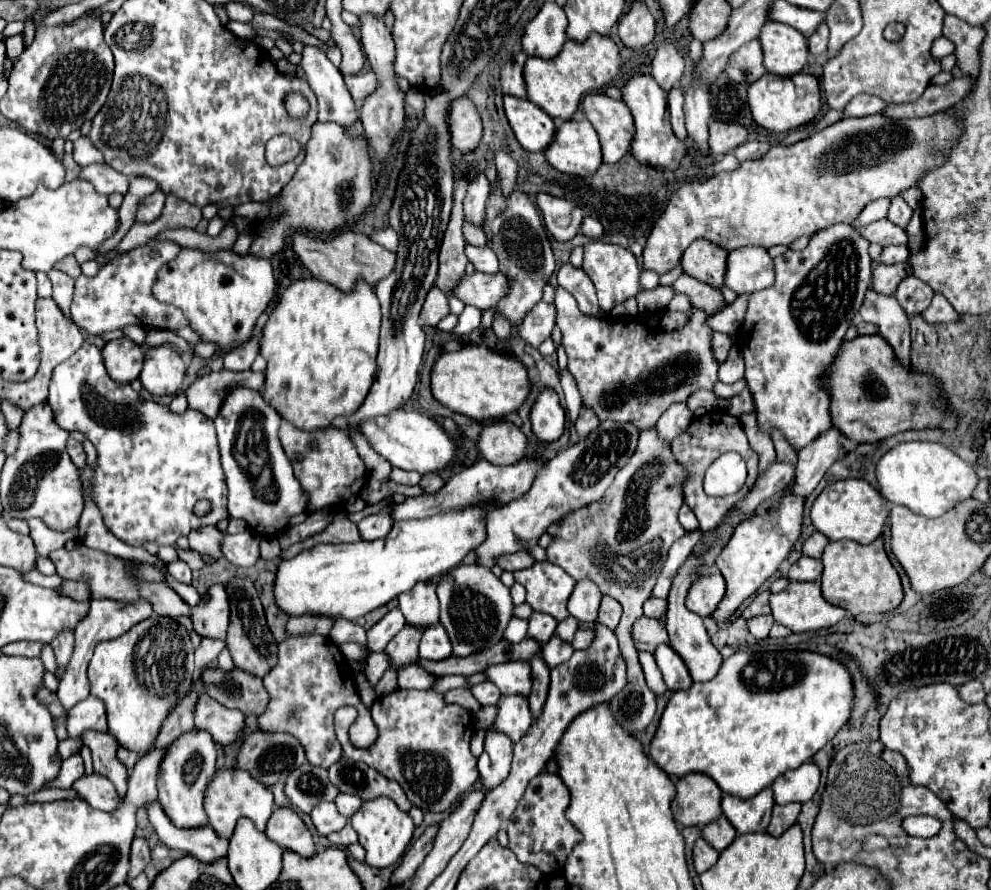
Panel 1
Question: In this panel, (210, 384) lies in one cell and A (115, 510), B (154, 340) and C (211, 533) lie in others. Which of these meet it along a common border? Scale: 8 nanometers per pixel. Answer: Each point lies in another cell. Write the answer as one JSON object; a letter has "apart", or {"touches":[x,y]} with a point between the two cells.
{"A":{"touches":[200,412]},"B":"apart","C":"apart"}

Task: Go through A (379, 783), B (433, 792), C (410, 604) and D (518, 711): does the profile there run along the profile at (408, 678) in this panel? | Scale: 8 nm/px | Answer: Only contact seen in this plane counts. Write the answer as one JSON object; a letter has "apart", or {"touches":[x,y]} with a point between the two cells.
{"A":"apart","B":{"touches":[413,689]},"C":"apart","D":"apart"}

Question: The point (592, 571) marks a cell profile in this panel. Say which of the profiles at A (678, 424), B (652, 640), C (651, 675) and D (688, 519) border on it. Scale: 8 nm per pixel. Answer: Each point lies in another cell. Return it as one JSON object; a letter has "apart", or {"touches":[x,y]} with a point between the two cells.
{"A":{"touches":[660,437]},"B":{"touches":[631,633]},"C":{"touches":[644,675]},"D":{"touches":[678,519]}}

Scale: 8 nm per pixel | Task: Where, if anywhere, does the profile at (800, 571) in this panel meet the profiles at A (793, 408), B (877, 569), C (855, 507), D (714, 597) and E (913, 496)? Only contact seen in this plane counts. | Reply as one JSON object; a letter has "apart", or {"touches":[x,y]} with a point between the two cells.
{"A":"apart","B":{"touches":[822,568]},"C":"apart","D":"apart","E":"apart"}

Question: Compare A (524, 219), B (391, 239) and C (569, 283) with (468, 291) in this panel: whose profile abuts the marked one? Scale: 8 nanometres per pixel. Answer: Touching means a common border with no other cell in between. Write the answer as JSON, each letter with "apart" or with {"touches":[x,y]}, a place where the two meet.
{"A":{"touches":[507,285]},"B":"apart","C":"apart"}

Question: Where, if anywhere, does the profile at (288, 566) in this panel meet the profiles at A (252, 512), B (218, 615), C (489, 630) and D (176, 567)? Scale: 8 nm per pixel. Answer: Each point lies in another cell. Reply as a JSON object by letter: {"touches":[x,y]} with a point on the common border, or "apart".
{"A":"apart","B":"apart","C":{"touches":[447,570]},"D":"apart"}

